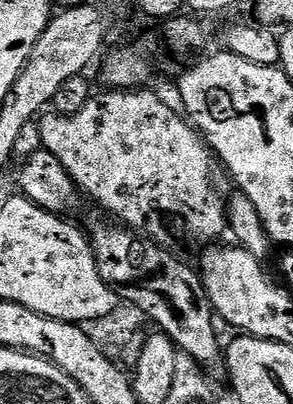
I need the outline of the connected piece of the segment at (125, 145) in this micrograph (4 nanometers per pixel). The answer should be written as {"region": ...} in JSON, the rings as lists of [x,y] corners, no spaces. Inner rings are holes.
{"region":[[[109,90],[106,96],[94,95],[85,103],[81,109],[70,116],[60,114],[45,114],[40,117],[41,126],[41,146],[44,151],[55,154],[59,162],[71,174],[71,178],[77,187],[81,189],[86,197],[89,196],[105,212],[110,212],[114,221],[120,222],[124,227],[148,238],[154,242],[169,242],[165,240],[178,240],[181,244],[201,244],[208,245],[210,242],[217,242],[221,235],[227,232],[227,200],[217,189],[217,180],[213,177],[213,164],[215,165],[215,153],[208,144],[205,143],[200,132],[193,127],[192,123],[180,111],[177,112],[169,104],[164,104],[159,97],[149,90]]]}

